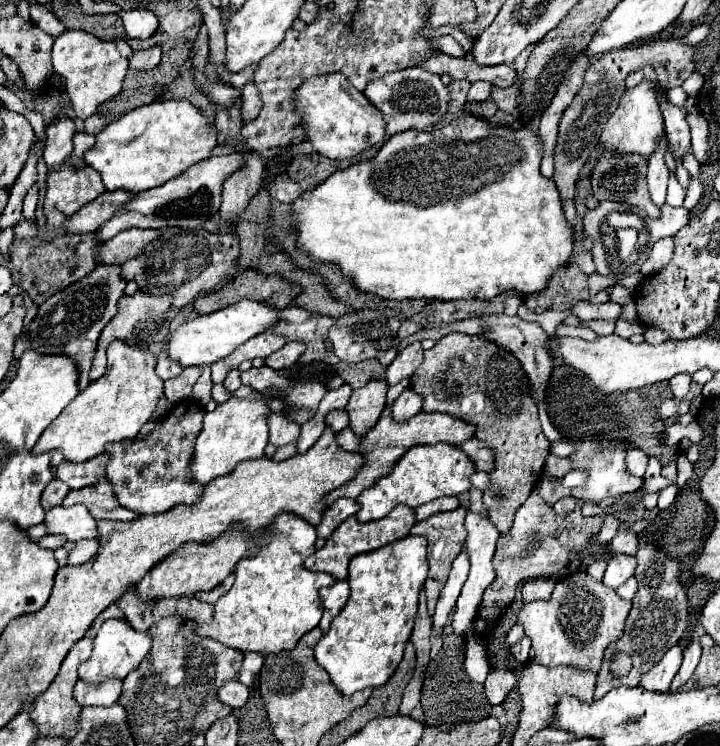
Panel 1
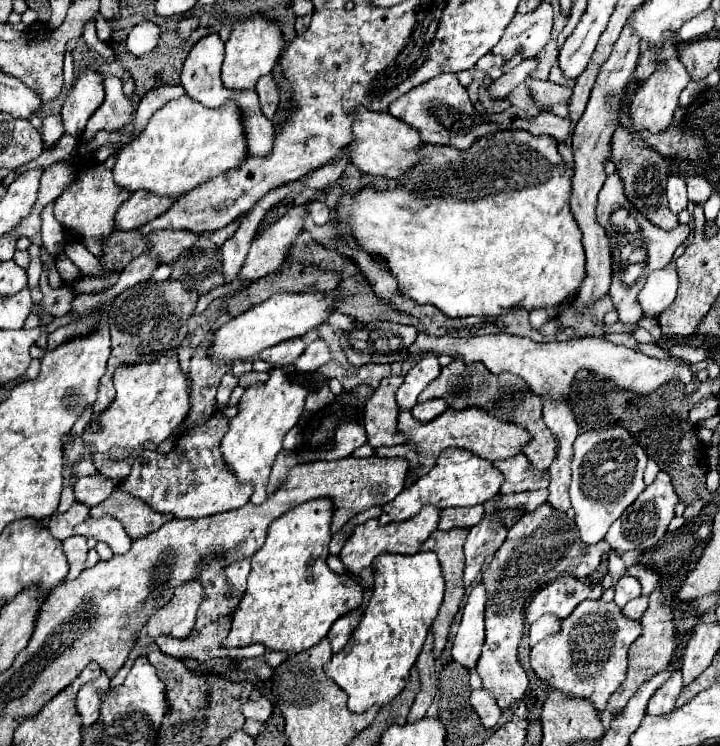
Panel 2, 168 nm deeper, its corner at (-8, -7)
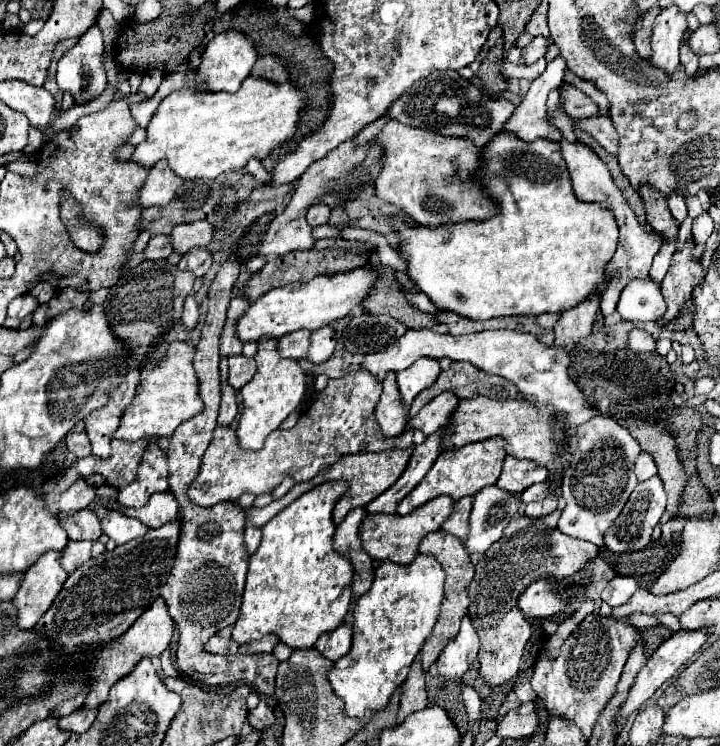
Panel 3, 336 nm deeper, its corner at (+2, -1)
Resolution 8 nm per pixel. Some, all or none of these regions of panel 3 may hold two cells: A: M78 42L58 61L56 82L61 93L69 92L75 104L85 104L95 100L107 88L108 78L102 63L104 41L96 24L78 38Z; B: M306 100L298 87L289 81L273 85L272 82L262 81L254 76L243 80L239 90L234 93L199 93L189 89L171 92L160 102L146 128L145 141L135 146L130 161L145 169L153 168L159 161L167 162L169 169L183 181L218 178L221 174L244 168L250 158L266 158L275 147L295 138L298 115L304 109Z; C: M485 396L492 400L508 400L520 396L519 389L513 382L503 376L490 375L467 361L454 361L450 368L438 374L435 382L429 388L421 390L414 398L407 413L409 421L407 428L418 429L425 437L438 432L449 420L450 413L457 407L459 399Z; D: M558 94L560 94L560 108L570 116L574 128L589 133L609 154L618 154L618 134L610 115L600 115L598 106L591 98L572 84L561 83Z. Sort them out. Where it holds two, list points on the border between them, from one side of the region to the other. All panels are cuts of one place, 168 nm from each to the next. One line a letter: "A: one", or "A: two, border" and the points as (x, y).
A: one
B: one
C: two, border (460, 398), (452, 391), (443, 390), (427, 401), (409, 418)
D: two, border (599, 115), (585, 117), (571, 118)

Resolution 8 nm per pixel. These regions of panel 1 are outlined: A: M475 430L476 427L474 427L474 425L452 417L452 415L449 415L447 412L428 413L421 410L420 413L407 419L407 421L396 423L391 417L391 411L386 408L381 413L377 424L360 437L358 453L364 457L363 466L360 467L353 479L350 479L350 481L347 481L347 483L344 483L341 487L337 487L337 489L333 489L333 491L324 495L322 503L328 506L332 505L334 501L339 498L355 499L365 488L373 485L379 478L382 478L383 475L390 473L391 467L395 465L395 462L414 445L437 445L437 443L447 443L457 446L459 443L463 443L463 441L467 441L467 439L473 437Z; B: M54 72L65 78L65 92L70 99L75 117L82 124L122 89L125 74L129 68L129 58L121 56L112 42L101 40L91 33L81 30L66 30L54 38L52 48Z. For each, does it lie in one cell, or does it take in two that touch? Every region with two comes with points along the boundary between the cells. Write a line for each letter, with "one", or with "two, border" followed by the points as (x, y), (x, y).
A: one
B: one

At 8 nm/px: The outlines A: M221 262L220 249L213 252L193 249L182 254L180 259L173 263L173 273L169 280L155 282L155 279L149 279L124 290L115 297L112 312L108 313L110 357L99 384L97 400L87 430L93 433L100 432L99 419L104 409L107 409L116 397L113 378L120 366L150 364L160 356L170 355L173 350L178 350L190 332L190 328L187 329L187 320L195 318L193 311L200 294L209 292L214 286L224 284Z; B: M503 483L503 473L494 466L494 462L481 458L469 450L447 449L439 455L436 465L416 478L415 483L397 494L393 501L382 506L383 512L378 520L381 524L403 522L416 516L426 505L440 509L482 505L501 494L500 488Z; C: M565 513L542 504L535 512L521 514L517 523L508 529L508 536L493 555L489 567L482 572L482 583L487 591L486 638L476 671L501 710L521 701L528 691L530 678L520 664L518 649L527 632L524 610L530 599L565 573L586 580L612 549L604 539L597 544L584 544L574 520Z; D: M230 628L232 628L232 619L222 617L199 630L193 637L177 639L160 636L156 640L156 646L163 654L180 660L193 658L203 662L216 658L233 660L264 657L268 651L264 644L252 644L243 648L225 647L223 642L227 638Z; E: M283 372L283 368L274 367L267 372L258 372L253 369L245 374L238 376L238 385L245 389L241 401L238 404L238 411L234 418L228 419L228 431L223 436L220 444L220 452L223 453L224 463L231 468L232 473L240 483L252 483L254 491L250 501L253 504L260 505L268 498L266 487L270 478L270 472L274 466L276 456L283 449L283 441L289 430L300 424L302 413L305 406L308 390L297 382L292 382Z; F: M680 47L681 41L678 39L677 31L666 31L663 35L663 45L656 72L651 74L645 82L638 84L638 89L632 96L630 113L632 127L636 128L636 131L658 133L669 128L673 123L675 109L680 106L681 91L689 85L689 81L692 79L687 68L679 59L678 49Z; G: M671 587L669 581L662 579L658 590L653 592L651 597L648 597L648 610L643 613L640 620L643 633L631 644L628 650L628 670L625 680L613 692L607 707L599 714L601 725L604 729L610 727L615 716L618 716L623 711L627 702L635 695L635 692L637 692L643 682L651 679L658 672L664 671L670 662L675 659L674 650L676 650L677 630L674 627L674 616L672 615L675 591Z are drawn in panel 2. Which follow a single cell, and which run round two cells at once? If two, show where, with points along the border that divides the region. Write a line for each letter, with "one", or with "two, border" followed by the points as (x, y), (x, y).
A: two, border (170, 279), (177, 279), (185, 287), (195, 289), (200, 293)
B: one
C: one
D: one
E: two, border (269, 373), (265, 381), (250, 385), (245, 389)
F: one
G: one

